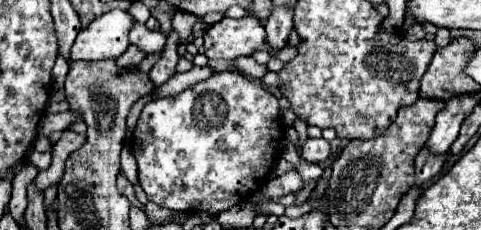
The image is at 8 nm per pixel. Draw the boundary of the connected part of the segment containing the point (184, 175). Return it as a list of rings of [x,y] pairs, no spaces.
[[[234,72],[214,74],[214,78],[198,82],[176,96],[156,98],[142,108],[132,140],[132,154],[138,162],[140,186],[148,194],[150,202],[174,212],[202,210],[208,214],[218,214],[240,200],[250,198],[250,194],[256,192],[268,178],[268,172],[276,160],[278,142],[282,140],[278,120],[278,98],[260,88],[256,82],[250,82],[242,74]]]

